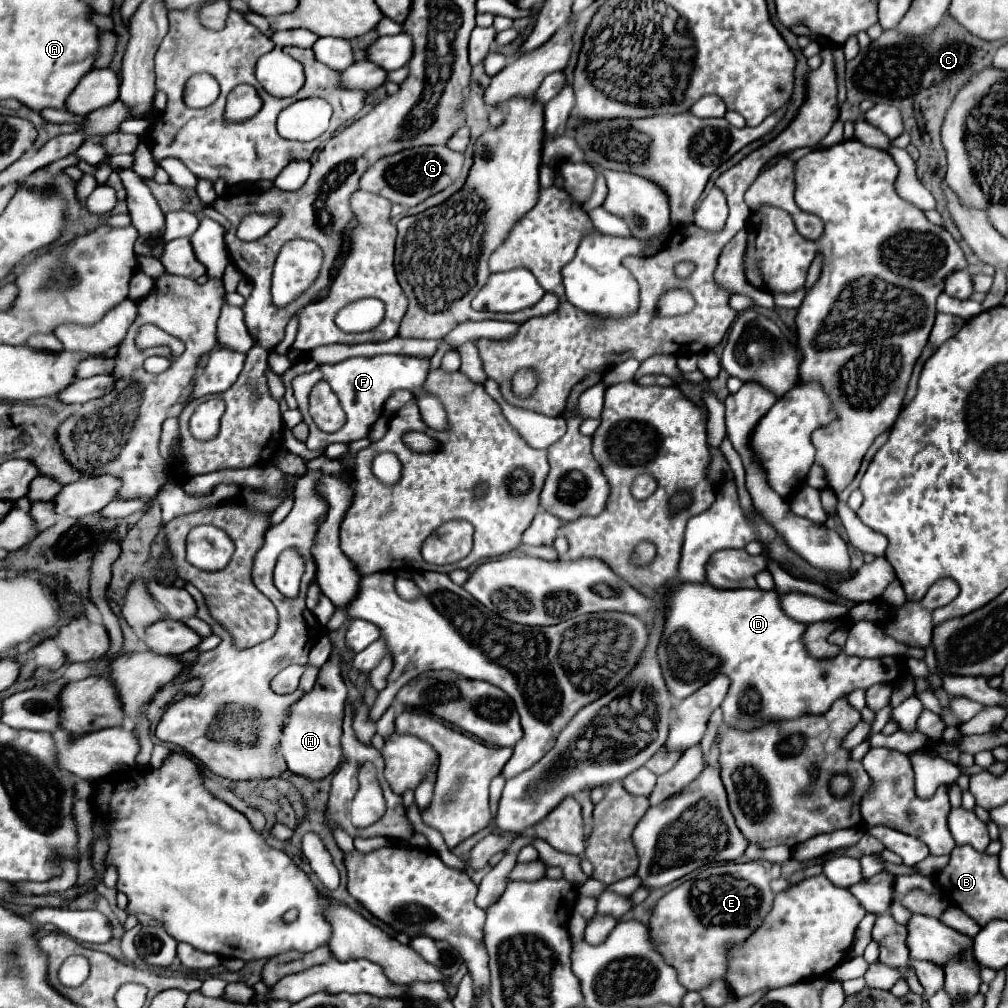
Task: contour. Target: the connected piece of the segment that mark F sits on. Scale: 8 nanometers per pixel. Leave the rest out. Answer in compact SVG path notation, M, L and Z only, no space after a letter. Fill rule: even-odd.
M375 355L375 357L351 357L351 359L345 359L335 365L319 365L319 367L315 367L315 371L299 375L293 381L293 391L295 391L295 399L299 403L303 421L309 425L309 439L305 442L307 449L311 451L324 450L331 443L349 443L355 439L363 439L371 431L377 417L381 415L385 399L395 389L407 389L411 393L419 393L423 381L427 377L427 369L429 369L429 361L425 361L425 359L403 359L403 355ZM319 381L327 381L331 385L333 393L337 395L337 399L347 415L347 423L335 433L319 431L319 427L313 423L309 409L307 409L309 393Z

